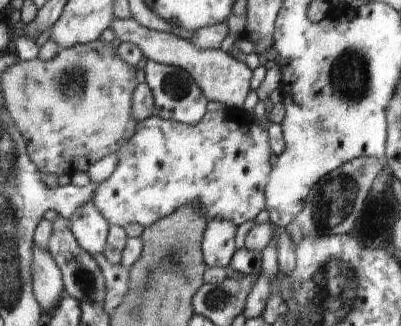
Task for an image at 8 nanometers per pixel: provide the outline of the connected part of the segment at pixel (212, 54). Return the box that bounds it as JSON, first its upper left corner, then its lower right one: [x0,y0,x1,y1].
[111,18,252,110]

